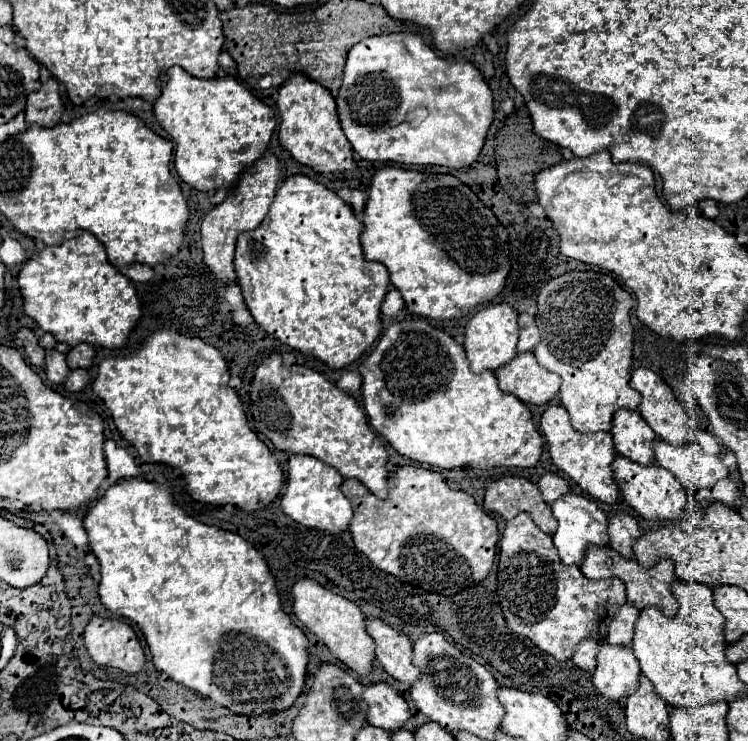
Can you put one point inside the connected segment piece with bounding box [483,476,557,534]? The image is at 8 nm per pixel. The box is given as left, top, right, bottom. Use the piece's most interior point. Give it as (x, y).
(508, 496)

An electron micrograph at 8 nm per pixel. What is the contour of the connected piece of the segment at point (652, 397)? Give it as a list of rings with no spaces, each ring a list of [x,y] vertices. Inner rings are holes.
[[[635,368],[631,374],[631,388],[641,394],[641,404],[637,410],[641,412],[645,422],[653,428],[657,438],[661,438],[669,444],[685,444],[691,440],[691,430],[695,428],[695,424],[693,424],[691,416],[683,410],[683,406],[677,402],[671,388],[665,384],[665,380],[661,376],[651,372],[649,368]]]

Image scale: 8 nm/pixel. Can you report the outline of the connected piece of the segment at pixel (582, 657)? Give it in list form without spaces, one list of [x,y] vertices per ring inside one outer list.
[[[587,638],[585,642],[581,642],[573,654],[573,662],[583,668],[583,670],[593,670],[595,668],[595,658],[597,658],[597,646],[599,642],[593,638]]]

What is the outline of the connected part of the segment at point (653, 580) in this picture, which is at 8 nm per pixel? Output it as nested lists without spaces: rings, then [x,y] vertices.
[[[589,546],[589,550],[585,550],[585,562],[579,568],[591,580],[603,580],[613,576],[623,580],[623,584],[627,586],[627,600],[639,610],[647,606],[659,606],[667,616],[675,616],[679,610],[679,602],[671,594],[671,584],[675,582],[671,560],[659,560],[655,566],[643,568],[635,558],[625,558],[617,554],[617,550],[613,550],[611,546]]]

